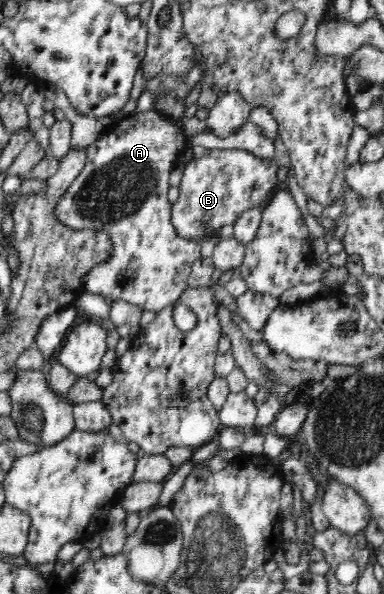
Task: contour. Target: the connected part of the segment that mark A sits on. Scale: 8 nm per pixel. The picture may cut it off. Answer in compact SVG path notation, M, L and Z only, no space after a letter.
M134 113L132 117L120 121L114 129L104 129L106 133L102 133L90 147L86 147L86 167L80 171L80 175L76 176L76 179L68 186L66 192L62 194L59 202L55 207L56 219L60 223L63 223L66 227L71 227L74 231L80 231L80 229L94 229L102 230L108 234L109 241L112 242L112 247L109 248L109 255L105 256L104 261L94 264L92 270L84 275L84 288L83 291L92 292L92 294L103 295L104 297L110 297L110 299L120 299L134 305L140 305L144 310L153 311L153 313L161 312L168 306L174 306L176 302L179 302L180 294L188 287L188 276L191 273L192 265L200 259L200 245L201 242L196 239L184 239L175 230L175 226L171 220L172 202L168 199L168 177L174 169L174 163L178 159L178 155L182 155L182 151L186 149L186 142L188 137L185 135L184 129L178 129L174 125L162 125L162 119L160 117L144 117L144 113Z

